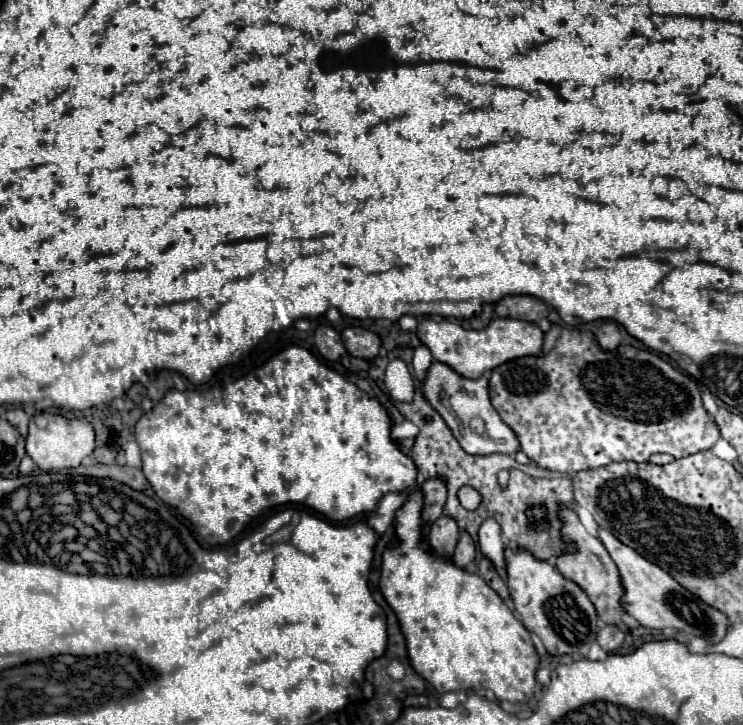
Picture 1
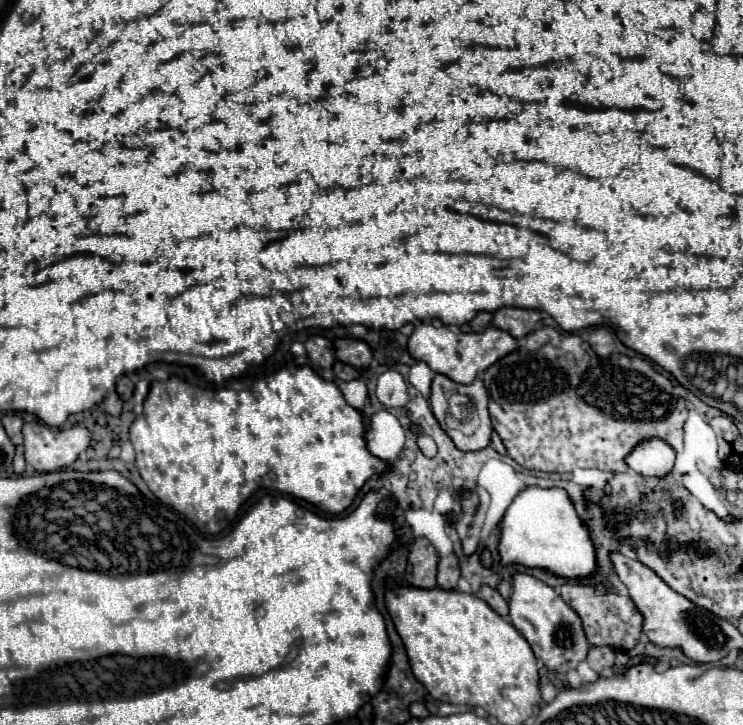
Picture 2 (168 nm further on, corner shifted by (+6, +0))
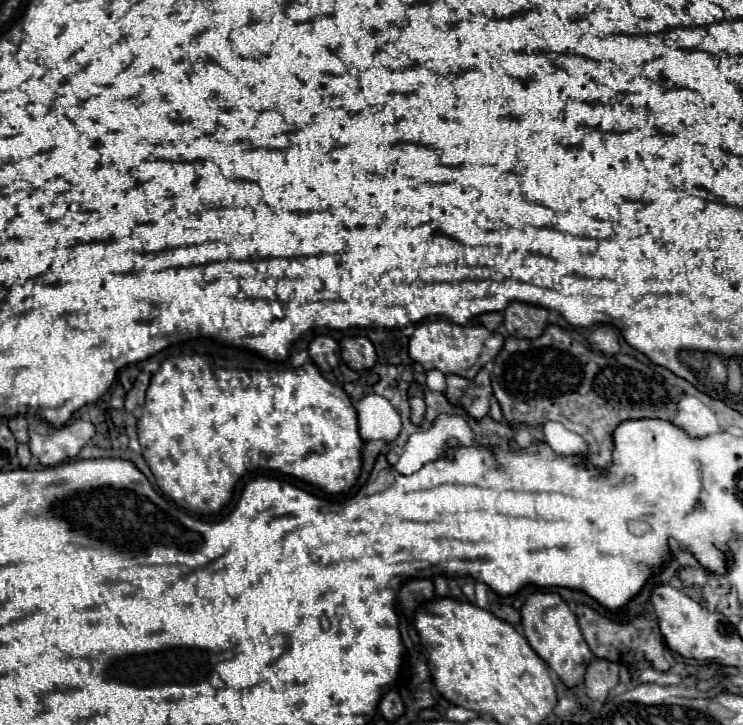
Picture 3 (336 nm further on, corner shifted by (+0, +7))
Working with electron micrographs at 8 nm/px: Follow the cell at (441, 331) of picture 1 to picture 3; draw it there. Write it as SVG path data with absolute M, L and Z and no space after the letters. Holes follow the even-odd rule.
M445 319L439 321L423 321L417 325L415 333L409 341L409 355L413 361L421 363L423 369L439 369L441 373L449 375L461 375L465 379L473 379L479 369L483 369L485 363L493 361L497 357L497 351L501 351L505 343L505 337L499 331L487 331L485 327L473 327L473 325L457 325Z

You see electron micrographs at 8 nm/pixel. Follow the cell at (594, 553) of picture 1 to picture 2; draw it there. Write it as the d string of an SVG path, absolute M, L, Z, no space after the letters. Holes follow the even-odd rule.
M563 584L561 586L561 598L577 612L577 616L583 622L583 630L587 636L587 642L591 646L609 646L613 650L629 652L637 646L643 626L643 616L635 608L631 598L623 598L615 592L611 592L609 584L605 586L591 586L591 584Z

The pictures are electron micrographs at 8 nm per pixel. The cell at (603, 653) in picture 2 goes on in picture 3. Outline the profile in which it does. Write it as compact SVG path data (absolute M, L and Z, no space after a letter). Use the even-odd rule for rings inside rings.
M593 659L585 673L585 691L591 699L605 701L607 693L619 683L619 665L609 659Z

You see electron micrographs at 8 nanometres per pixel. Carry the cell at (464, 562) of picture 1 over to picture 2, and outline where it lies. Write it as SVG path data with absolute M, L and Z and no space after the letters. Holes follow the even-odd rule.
M455 554L445 556L445 558L439 560L439 564L437 564L437 588L455 590L459 576L461 576L459 560L457 560Z

